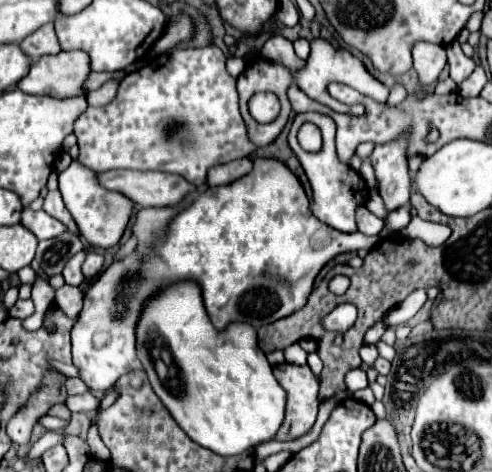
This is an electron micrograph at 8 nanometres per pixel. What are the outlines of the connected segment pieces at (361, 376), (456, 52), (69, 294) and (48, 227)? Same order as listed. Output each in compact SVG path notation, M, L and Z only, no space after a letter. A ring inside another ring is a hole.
M359 368L347 372L347 376L345 376L345 386L347 386L347 390L351 390L351 392L365 388L365 386L367 386L367 376L365 376L365 372L359 370Z
M457 40L447 46L447 64L449 64L449 70L451 70L451 78L457 84L463 82L475 70L475 62L469 56L463 54Z
M63 284L57 292L55 292L55 302L67 312L67 316L75 318L81 312L81 304L83 304L83 292L77 286L69 286Z
M25 208L21 212L21 224L25 228L29 228L39 240L47 240L47 238L59 236L65 230L65 226L59 220L51 218L47 212L43 212L43 210L33 212L31 208Z

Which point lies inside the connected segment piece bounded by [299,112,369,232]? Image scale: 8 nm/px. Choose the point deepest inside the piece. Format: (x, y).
(337, 189)

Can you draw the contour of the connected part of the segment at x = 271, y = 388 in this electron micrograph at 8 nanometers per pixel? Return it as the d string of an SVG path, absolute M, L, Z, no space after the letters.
M193 280L173 284L173 288L165 288L161 296L149 298L145 312L141 312L141 320L137 322L137 356L155 394L161 398L175 422L191 440L215 454L237 456L255 444L263 444L275 436L283 422L285 390L275 380L265 354L257 348L255 328L251 324L229 324L223 332L217 332L205 312L201 288L197 288Z

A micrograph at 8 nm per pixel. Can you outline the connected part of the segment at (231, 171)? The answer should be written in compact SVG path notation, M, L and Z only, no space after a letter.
M241 158L241 160L233 160L229 164L217 164L209 170L207 176L207 186L221 186L221 184L229 184L241 176L245 176L251 170L253 162L249 158Z

